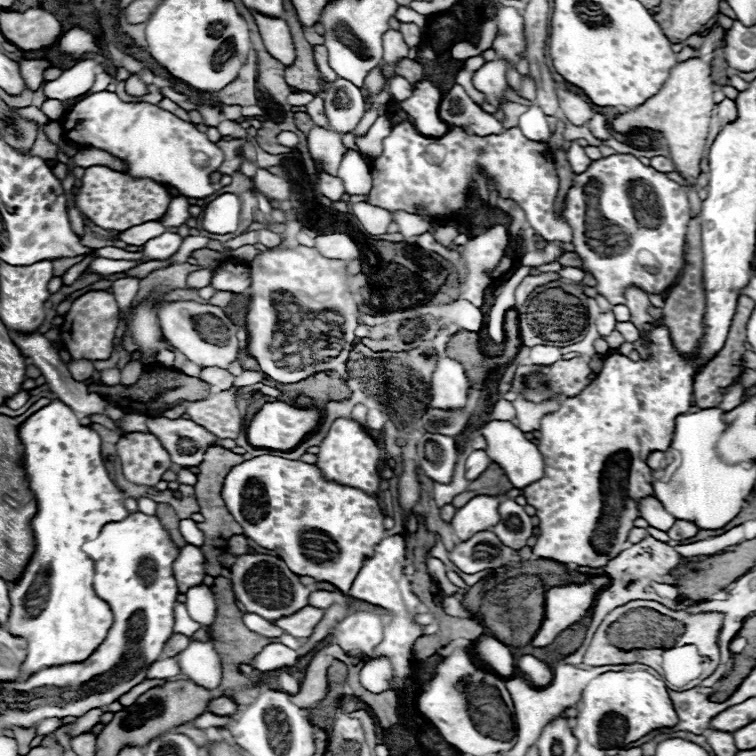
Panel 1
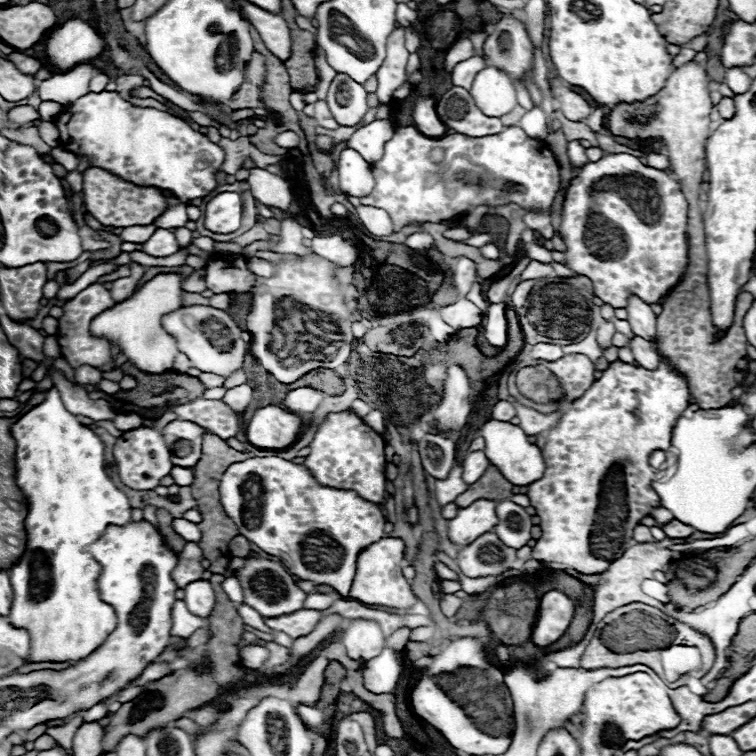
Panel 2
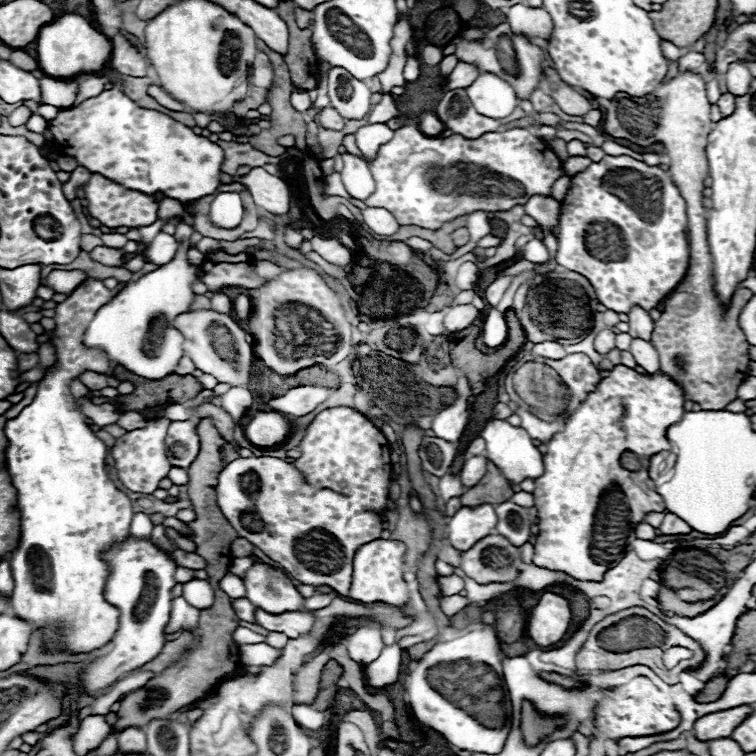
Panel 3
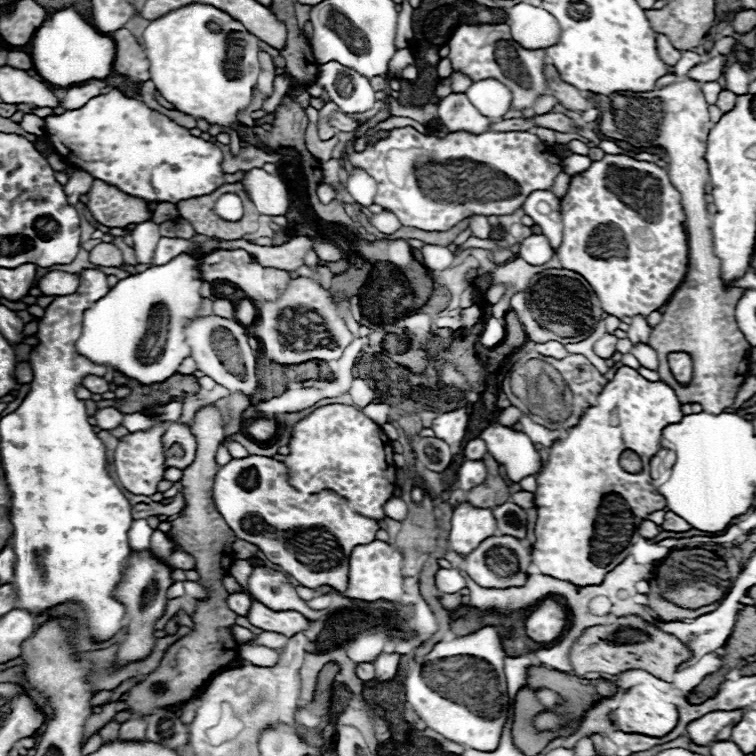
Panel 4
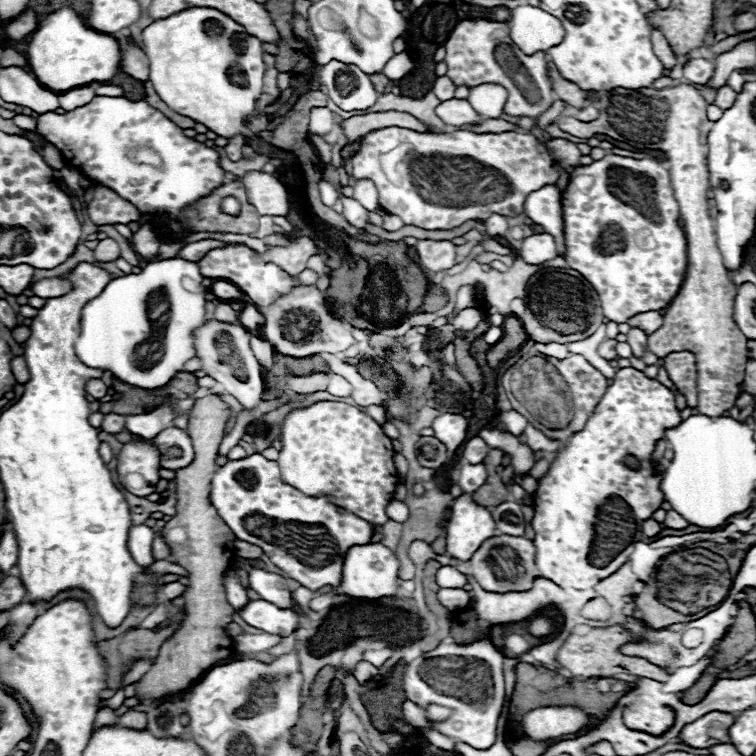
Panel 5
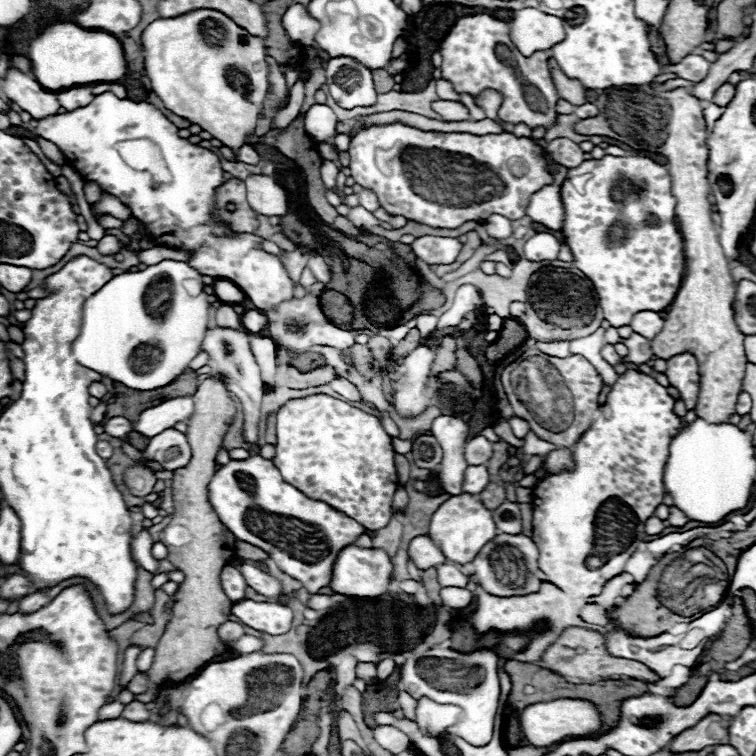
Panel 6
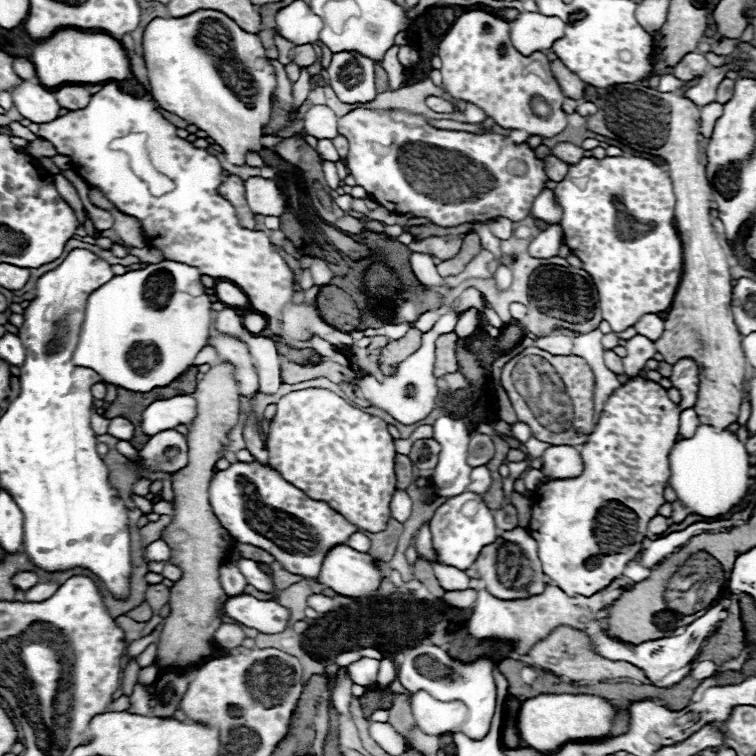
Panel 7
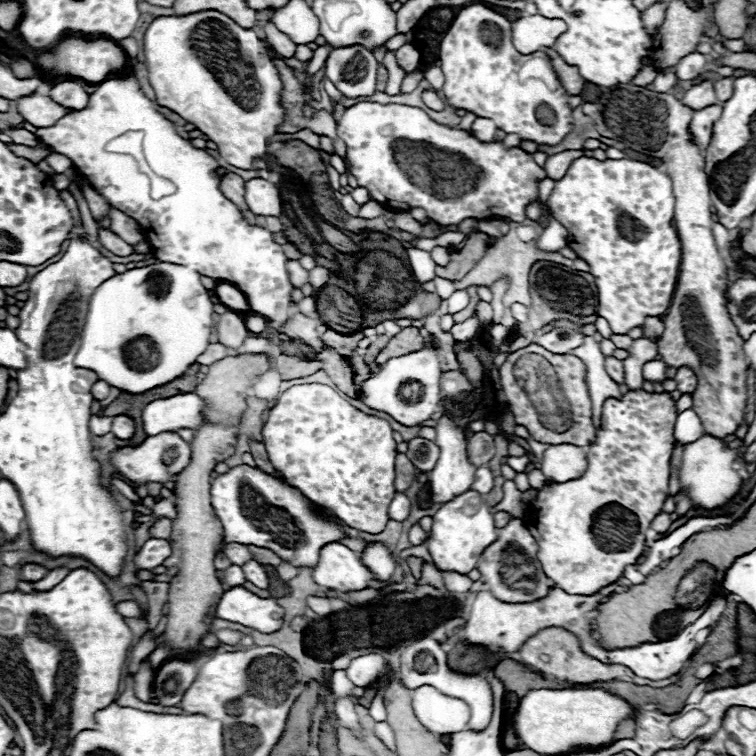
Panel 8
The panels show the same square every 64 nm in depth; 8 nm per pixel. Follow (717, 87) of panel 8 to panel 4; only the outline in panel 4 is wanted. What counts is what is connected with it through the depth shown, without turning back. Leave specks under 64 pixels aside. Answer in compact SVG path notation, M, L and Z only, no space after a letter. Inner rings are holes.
M722 90L720 96L718 96L716 106L718 106L722 112L730 112L730 110L734 108L734 102L736 102L736 94L732 94L730 90Z

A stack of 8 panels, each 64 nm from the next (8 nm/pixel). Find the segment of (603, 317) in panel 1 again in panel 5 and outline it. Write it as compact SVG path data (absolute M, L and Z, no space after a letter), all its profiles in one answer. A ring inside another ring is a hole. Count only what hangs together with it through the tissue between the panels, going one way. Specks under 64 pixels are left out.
M606 338L606 340L600 344L600 348L598 348L600 356L604 356L606 360L616 360L618 356L616 356L616 350L614 350L614 346L616 346L616 340L610 340L610 338Z

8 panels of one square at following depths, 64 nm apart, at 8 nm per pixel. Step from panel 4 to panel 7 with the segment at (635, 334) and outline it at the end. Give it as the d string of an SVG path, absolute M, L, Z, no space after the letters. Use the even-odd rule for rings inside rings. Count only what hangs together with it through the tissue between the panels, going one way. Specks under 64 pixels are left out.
M640 334L626 340L626 350L628 350L628 354L622 358L622 364L624 364L624 372L628 374L628 378L640 376L646 362L650 358L654 358L654 354L656 354L654 342L648 340L646 336L640 336Z

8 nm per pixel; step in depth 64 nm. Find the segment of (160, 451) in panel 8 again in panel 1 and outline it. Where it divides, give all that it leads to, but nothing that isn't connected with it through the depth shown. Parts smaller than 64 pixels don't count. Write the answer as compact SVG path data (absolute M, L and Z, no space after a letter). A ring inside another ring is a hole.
M148 418L148 430L156 434L168 450L174 464L200 466L206 450L218 442L218 436L188 418Z

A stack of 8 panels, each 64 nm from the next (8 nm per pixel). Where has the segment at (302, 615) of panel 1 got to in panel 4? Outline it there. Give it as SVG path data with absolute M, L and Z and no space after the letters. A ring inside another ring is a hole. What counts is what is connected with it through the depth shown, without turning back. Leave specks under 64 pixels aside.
M252 602L252 608L248 612L248 620L256 628L262 628L266 632L278 632L288 638L292 638L298 632L304 632L310 624L310 620L306 616L302 616L300 612L294 612L294 610L274 612L260 602Z

